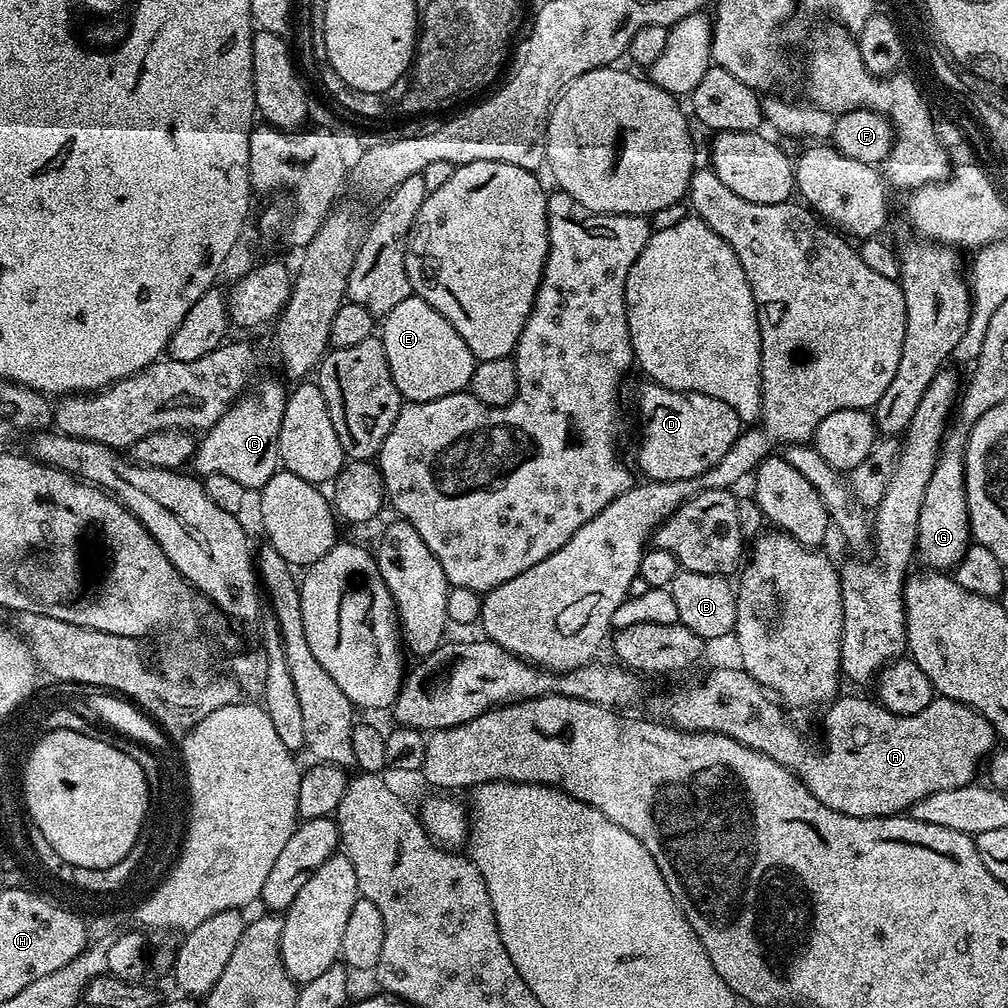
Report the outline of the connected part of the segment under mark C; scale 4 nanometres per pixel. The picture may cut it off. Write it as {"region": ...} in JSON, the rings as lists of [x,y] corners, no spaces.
{"region":[[[258,380],[247,391],[237,396],[235,402],[226,410],[226,414],[222,414],[222,418],[218,418],[218,422],[214,422],[214,426],[199,437],[196,454],[190,464],[191,467],[197,468],[195,471],[201,477],[210,474],[226,474],[226,478],[234,478],[234,482],[238,482],[238,486],[246,490],[252,490],[252,488],[259,490],[266,486],[266,482],[270,482],[270,478],[281,467],[278,434],[282,430],[282,414],[286,410],[288,392],[276,380]]]}

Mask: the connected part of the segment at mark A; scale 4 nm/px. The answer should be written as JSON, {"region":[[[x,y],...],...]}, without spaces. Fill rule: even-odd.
{"region":[[[739,666],[714,669],[701,684],[692,684],[689,688],[666,697],[660,704],[660,712],[667,723],[683,732],[726,734],[742,742],[742,746],[750,746],[774,758],[774,762],[786,766],[786,770],[800,777],[806,790],[810,790],[810,794],[814,794],[814,798],[818,798],[822,806],[858,818],[904,814],[912,805],[930,794],[973,783],[977,779],[976,767],[979,766],[980,759],[982,764],[998,744],[996,731],[985,716],[978,714],[970,706],[954,702],[945,696],[937,695],[926,707],[918,710],[918,714],[909,716],[894,714],[875,699],[843,696],[827,705],[828,713],[824,716],[824,748],[808,748],[805,752],[804,736],[788,721],[789,713],[775,699],[769,698],[766,689]]]}

